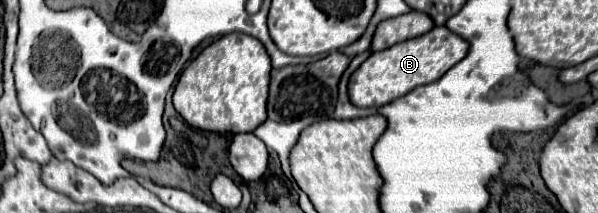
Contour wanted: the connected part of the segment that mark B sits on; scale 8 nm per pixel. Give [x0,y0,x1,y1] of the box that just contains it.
[349,27,469,107]

